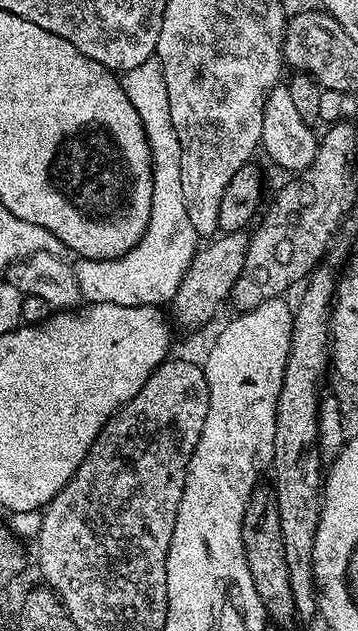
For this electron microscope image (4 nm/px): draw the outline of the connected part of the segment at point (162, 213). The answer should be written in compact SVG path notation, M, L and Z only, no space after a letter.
M152 58L122 73L121 83L133 110L141 118L145 138L151 151L153 174L153 202L149 214L149 226L133 250L112 260L74 261L73 267L80 297L87 304L116 304L117 306L154 305L155 284L174 274L182 274L191 261L193 231L185 212L185 199L181 192L181 142L177 142L177 130L173 130L173 118L169 118L169 94L165 90L165 78L158 59Z

